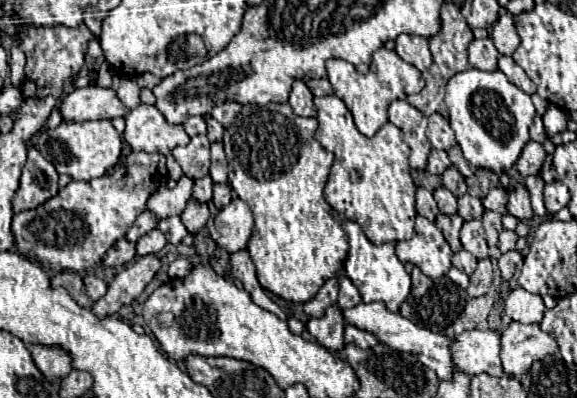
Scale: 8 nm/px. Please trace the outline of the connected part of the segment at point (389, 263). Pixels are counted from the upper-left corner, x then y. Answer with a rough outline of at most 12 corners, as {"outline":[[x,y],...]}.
{"outline":[[356,222],[348,236],[346,276],[364,302],[398,312],[410,274],[394,244],[374,246]]}

